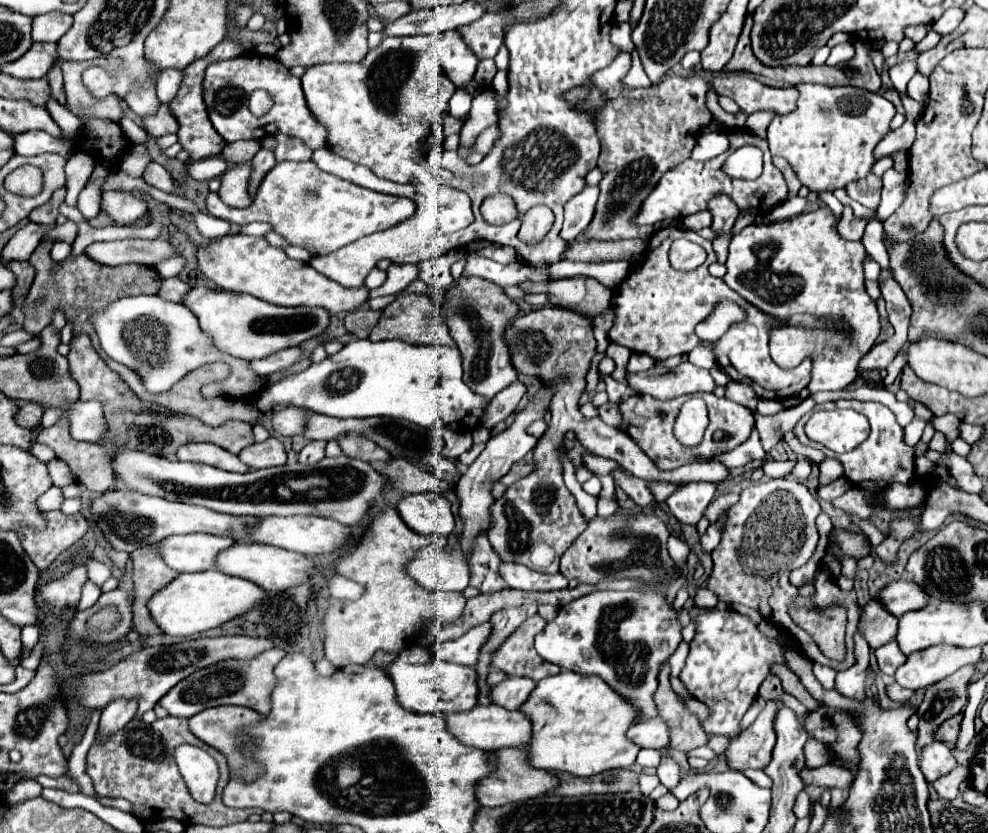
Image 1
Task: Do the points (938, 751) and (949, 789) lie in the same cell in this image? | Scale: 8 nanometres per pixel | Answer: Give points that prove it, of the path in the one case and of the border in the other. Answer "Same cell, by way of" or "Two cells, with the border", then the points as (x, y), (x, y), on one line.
Two cells, with the border (930, 785), (935, 780), (937, 780), (937, 778), (943, 777), (945, 774), (951, 773), (951, 770), (954, 770), (958, 765)

